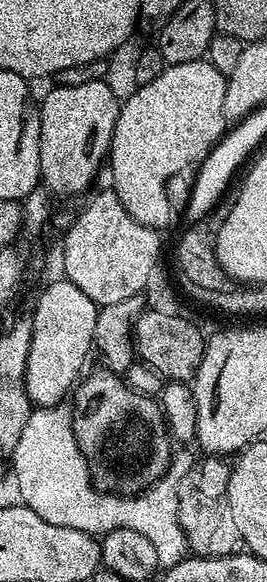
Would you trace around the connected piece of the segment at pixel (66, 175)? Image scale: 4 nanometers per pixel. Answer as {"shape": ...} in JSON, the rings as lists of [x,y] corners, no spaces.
{"shape":[[[93,80],[92,82],[84,82],[80,86],[54,86],[43,100],[40,100],[40,180],[45,187],[49,188],[55,197],[61,196],[78,196],[94,179],[98,176],[98,171],[103,171],[104,165],[107,163],[110,154],[110,143],[112,142],[112,134],[116,130],[116,118],[118,117],[118,109],[120,107],[120,96],[117,96],[112,89],[109,88],[106,80]]]}

